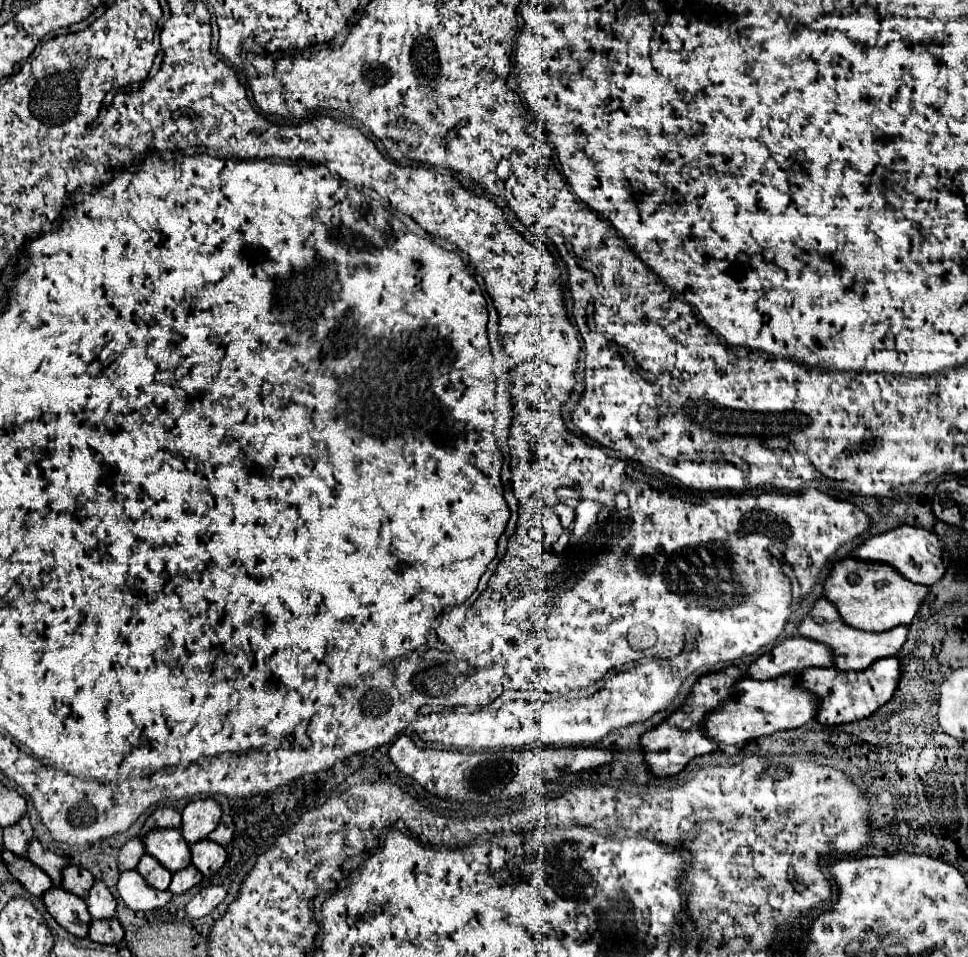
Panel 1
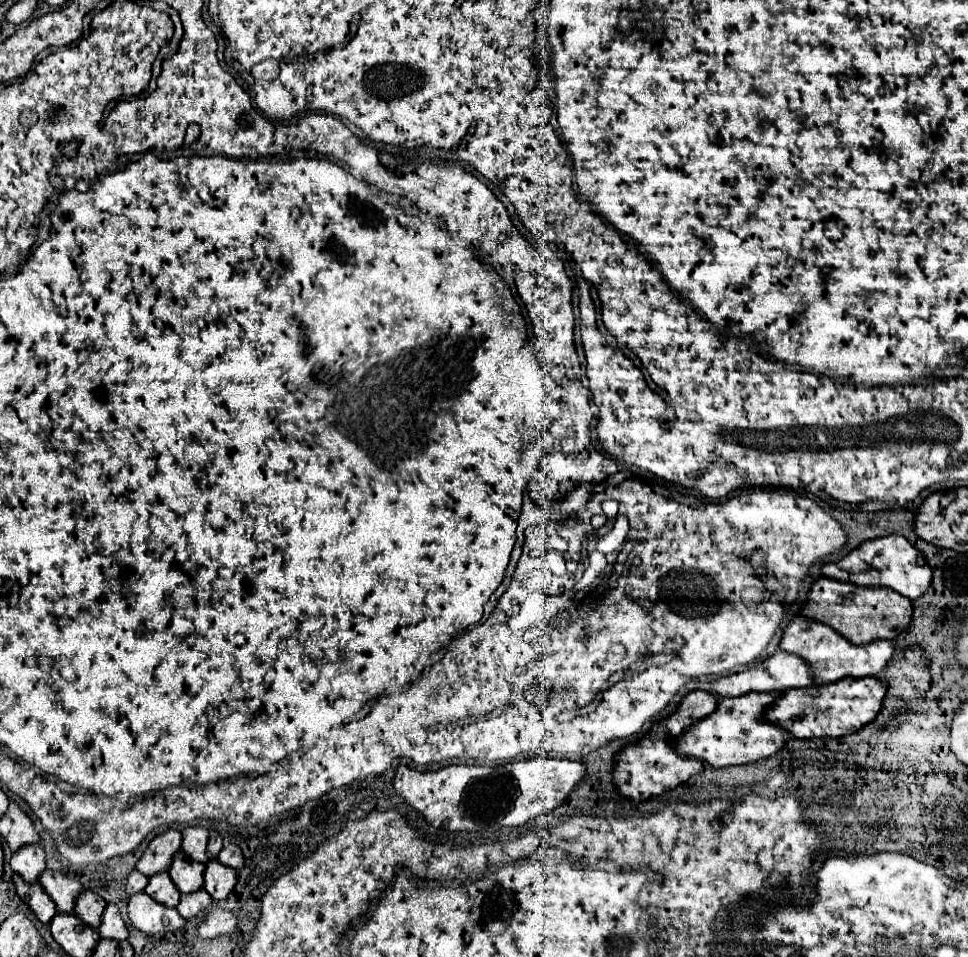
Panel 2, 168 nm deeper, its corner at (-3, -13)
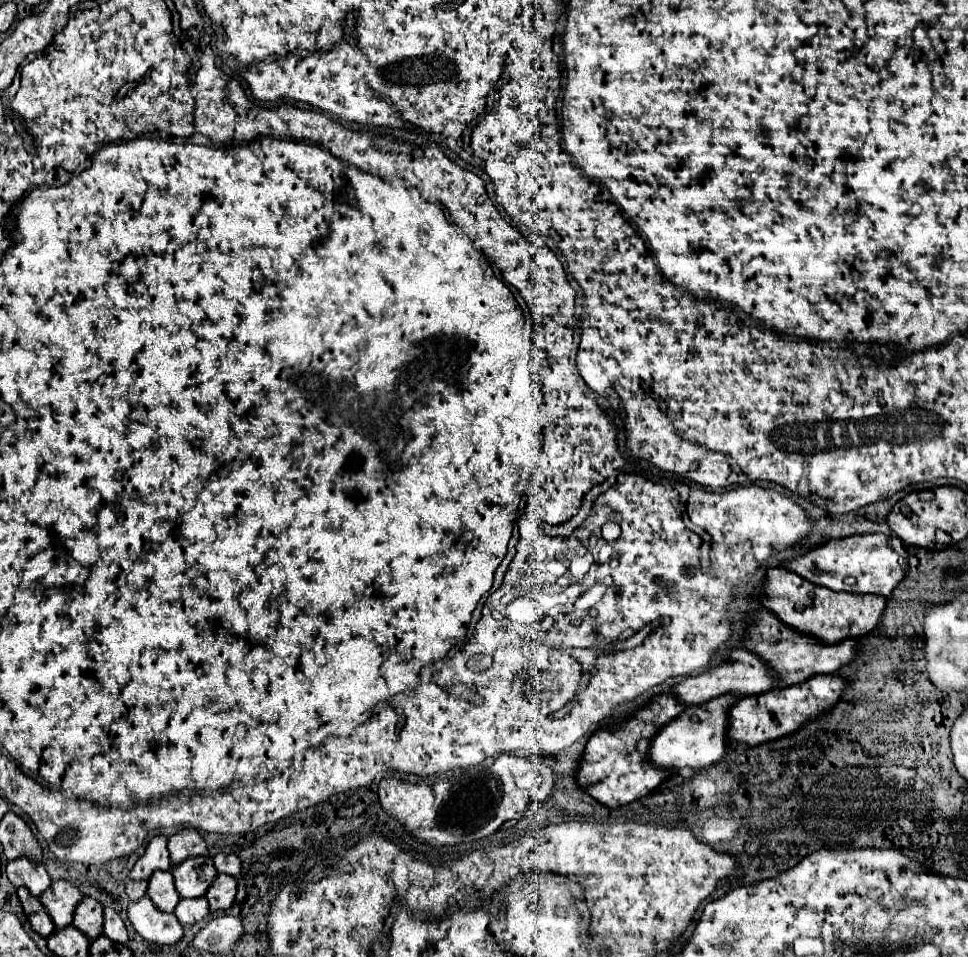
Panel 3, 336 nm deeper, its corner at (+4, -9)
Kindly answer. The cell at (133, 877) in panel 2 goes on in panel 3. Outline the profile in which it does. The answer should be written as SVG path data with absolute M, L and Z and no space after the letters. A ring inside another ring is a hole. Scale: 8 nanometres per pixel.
M130 881L126 885L126 893L130 901L140 901L146 895L146 889L148 889L148 881Z

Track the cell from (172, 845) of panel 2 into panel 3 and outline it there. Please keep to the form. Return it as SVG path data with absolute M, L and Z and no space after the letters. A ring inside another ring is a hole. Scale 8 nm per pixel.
M162 835L154 837L150 841L150 845L146 847L146 853L138 859L138 863L130 871L132 881L150 879L154 871L168 871L170 869L170 853L168 853L166 841L168 839Z

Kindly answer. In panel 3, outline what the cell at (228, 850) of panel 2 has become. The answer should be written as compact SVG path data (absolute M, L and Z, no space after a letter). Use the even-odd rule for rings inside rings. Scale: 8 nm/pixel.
M218 853L214 857L214 865L218 869L218 873L226 873L226 875L232 875L232 877L238 877L240 871L242 871L242 865L240 865L240 859L230 853L230 855L224 855L224 853Z

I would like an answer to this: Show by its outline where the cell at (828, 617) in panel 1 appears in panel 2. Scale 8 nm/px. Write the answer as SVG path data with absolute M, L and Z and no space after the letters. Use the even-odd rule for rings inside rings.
M799 615L787 625L783 639L781 639L781 649L803 657L811 665L815 683L825 685L825 683L835 683L845 677L861 679L861 677L879 675L895 653L895 641L873 641L867 645L853 645L829 625Z

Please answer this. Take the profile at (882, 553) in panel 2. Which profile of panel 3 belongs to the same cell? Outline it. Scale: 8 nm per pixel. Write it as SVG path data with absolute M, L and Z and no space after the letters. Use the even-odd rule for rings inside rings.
M880 533L850 535L844 539L830 539L800 557L786 559L782 561L782 567L798 573L810 583L828 587L832 591L848 591L848 593L862 593L862 595L872 593L880 597L890 597L892 589L906 575L908 551L898 537L886 537Z

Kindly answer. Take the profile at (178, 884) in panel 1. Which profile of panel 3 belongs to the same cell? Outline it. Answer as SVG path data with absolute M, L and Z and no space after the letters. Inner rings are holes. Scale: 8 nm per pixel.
M200 897L200 899L180 899L174 915L178 917L178 921L184 925L184 927L190 927L198 921L202 921L206 915L210 913L210 907L208 907L208 901L206 897Z

